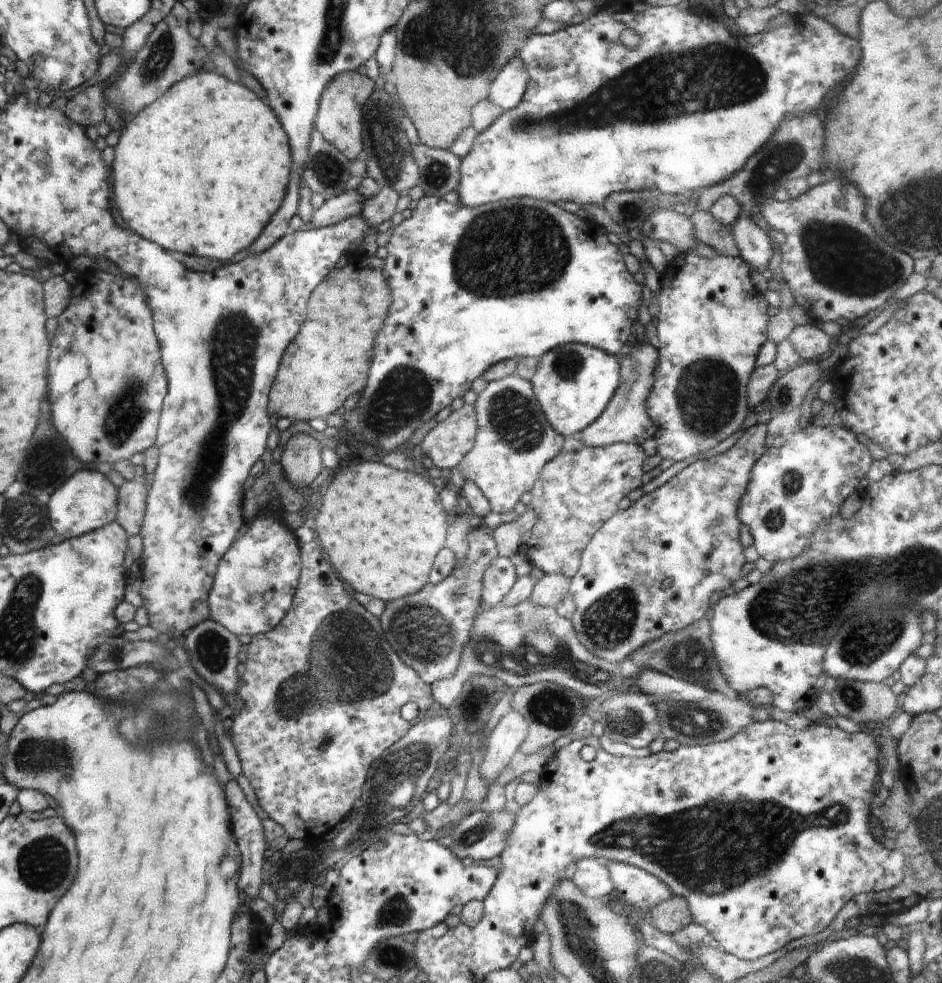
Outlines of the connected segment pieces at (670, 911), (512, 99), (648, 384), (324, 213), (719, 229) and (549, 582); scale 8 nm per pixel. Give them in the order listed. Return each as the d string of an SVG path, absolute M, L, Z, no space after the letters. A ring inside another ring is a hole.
M673 896L654 906L650 912L653 926L662 933L670 935L693 923L686 900Z
M516 56L494 78L487 100L497 105L502 111L511 110L522 101L528 82L528 72L521 59Z
M644 338L632 346L632 353L620 358L620 385L604 408L604 411L582 433L577 434L578 439L588 447L606 447L613 443L642 444L648 438L654 438L657 433L655 425L650 419L647 402L653 388L653 371L656 367L658 354L656 347L649 344Z
M356 190L342 192L336 197L326 199L313 213L311 223L315 228L342 223L346 218L360 215L364 205L365 199Z
M696 211L689 220L693 227L692 235L696 241L710 246L718 255L739 256L730 226L722 225L710 212Z
M545 573L535 586L529 600L541 606L556 607L567 595L569 595L570 579L562 574Z

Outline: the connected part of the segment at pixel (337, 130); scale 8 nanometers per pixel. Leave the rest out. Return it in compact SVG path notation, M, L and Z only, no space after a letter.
M357 71L344 72L335 77L322 92L317 118L315 119L315 128L324 139L328 140L329 144L332 144L332 147L342 152L349 162L360 158L363 154L362 106L377 86L379 83L370 80L367 75L359 74Z

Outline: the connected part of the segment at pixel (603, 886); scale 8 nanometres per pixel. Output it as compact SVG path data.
M584 857L575 864L576 872L571 882L582 894L594 899L608 899L615 894L608 870L601 860Z

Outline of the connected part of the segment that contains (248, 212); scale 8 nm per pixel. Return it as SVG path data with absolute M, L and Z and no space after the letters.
M215 70L195 72L175 83L161 98L147 105L119 132L117 144L114 146L114 161L111 165L112 198L130 229L145 240L160 246L164 251L174 250L182 254L206 256L208 259L212 258L214 262L230 260L236 253L249 248L256 241L262 233L262 228L266 227L266 222L270 221L270 216L273 216L276 208L279 208L278 204L282 202L289 182L290 166L291 151L286 134L269 106L243 83L231 82L224 76L219 76Z

